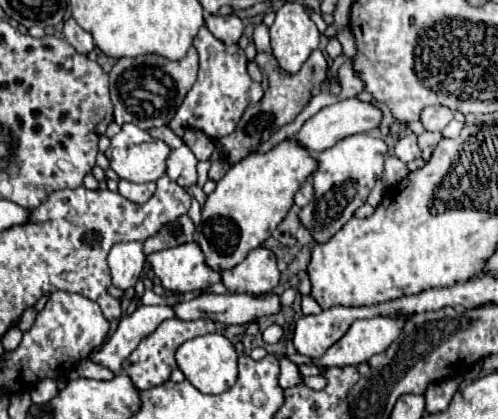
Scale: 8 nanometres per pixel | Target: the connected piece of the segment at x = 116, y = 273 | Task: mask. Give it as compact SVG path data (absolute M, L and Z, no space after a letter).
M119 242L111 248L107 256L113 286L119 290L129 290L137 284L139 274L145 266L145 254L141 242Z

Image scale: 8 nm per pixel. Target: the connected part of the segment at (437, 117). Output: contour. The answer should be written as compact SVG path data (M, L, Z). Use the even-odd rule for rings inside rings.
M427 106L421 112L421 122L429 132L441 132L453 120L453 110L447 106Z

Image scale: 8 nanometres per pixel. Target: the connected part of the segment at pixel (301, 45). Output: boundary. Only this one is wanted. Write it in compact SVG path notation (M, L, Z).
M285 2L269 28L271 50L279 66L287 72L299 72L301 64L319 46L319 30L297 2Z

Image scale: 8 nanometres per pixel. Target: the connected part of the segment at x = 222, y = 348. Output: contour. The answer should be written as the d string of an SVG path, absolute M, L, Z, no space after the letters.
M205 334L205 336L197 336L193 340L187 340L185 344L179 346L177 350L177 364L183 370L185 378L203 394L221 394L225 390L229 390L235 382L237 382L237 350L235 346L229 342L229 338L225 338L223 334Z

